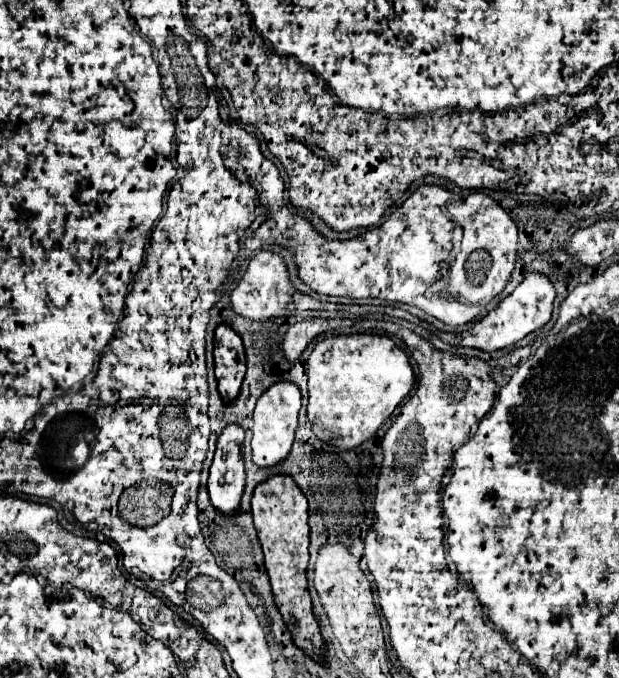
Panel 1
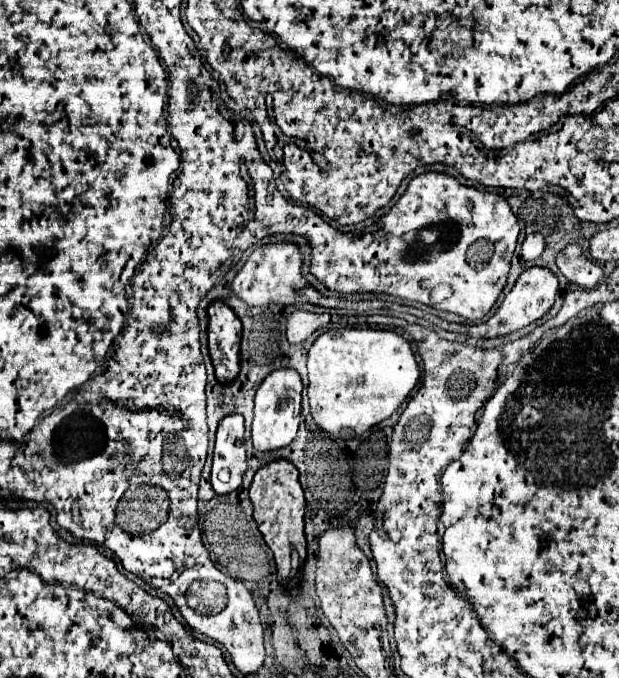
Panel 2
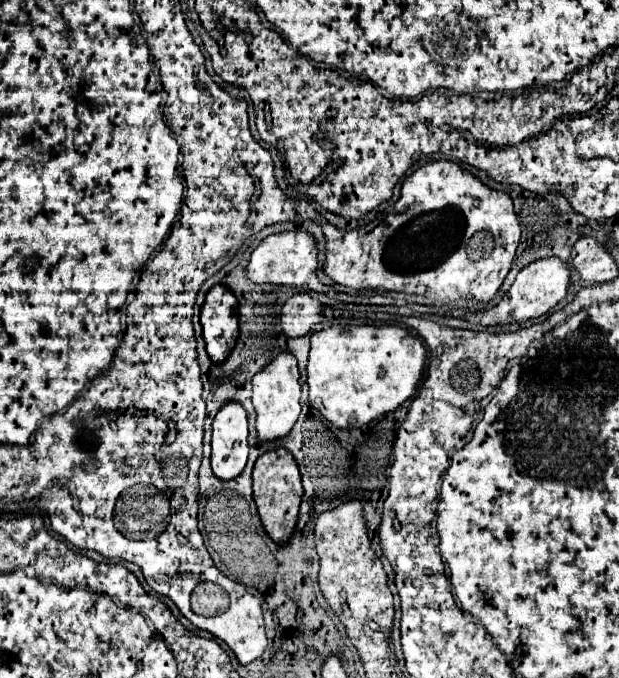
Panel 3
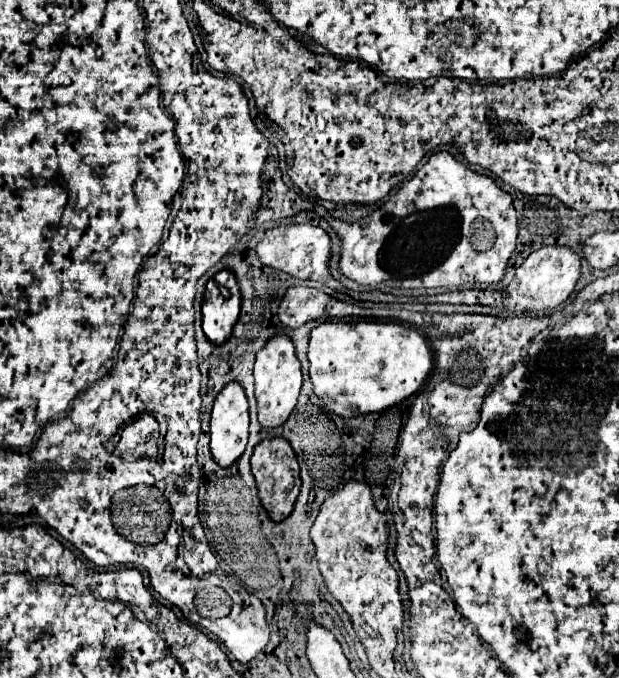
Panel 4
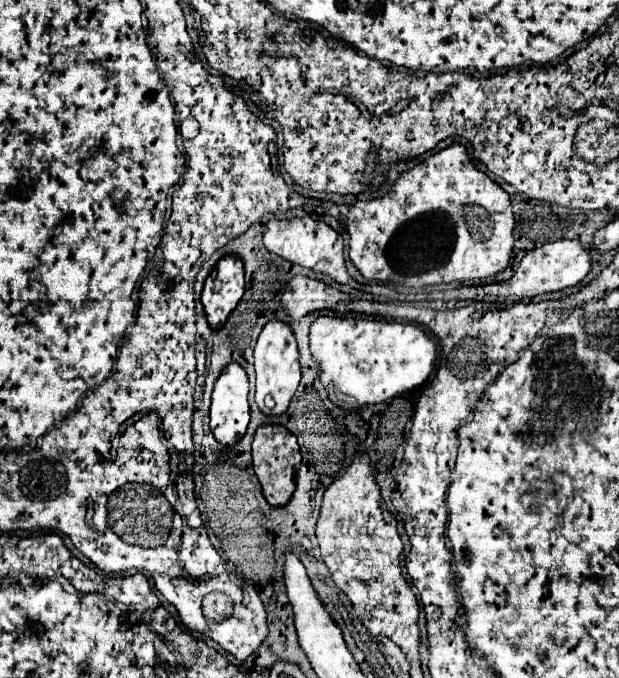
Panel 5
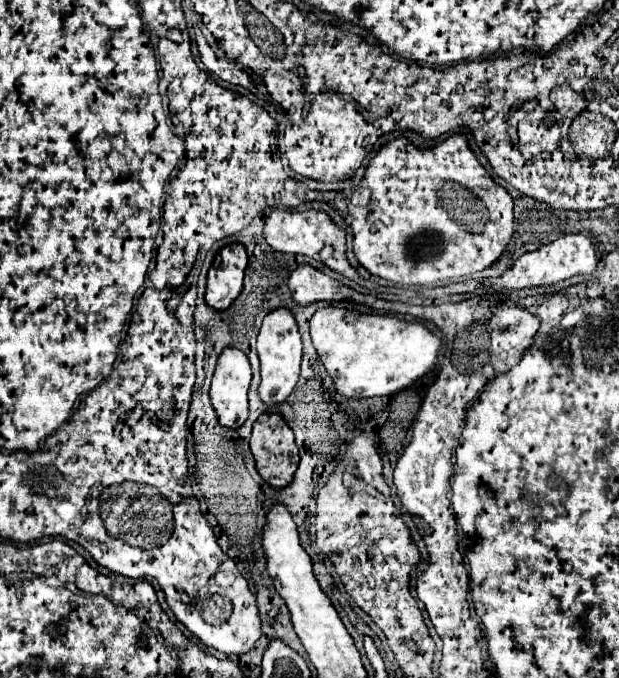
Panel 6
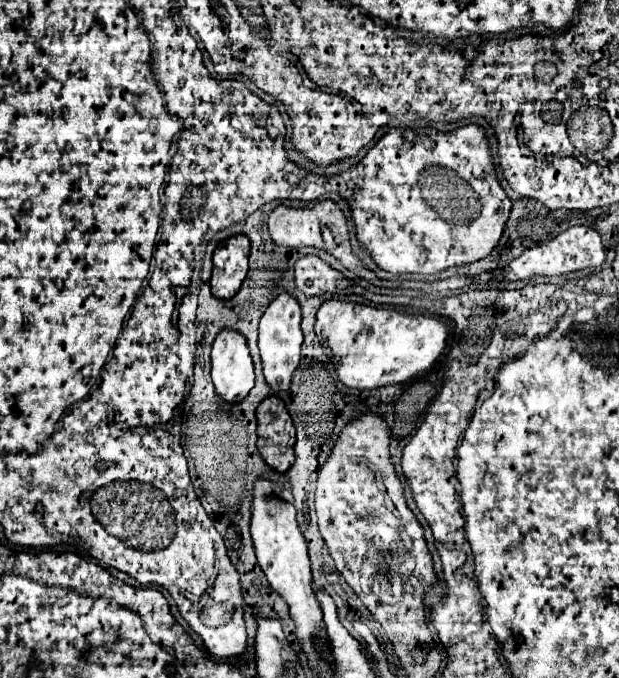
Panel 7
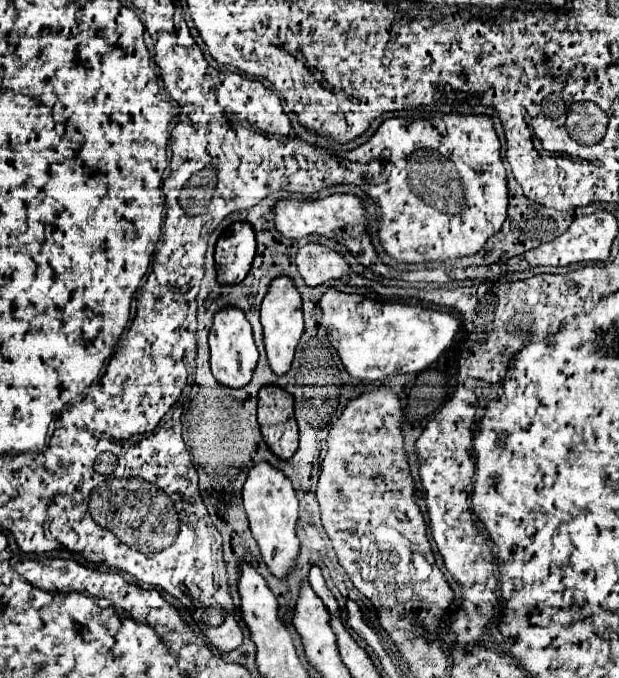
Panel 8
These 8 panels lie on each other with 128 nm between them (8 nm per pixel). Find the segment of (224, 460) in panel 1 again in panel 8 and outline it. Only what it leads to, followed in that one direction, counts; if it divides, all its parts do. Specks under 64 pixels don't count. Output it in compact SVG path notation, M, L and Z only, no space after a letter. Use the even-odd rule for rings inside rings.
M224 306L214 314L214 324L210 328L210 366L214 378L230 388L240 388L252 380L252 372L258 362L258 348L254 344L252 326L246 320L244 312L236 306Z

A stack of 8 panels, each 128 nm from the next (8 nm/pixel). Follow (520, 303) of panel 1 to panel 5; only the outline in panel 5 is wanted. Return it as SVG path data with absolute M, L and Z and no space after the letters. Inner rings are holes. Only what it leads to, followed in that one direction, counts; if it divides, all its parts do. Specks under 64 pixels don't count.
M558 240L558 242L542 244L540 248L530 250L522 258L518 270L510 278L510 294L518 298L532 298L536 294L564 290L582 282L590 272L590 268L592 268L590 252L580 244L580 240Z

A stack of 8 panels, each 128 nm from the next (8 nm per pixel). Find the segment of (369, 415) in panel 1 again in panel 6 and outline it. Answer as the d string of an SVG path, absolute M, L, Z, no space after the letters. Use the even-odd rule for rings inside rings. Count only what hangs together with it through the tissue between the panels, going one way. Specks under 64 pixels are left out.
M328 306L320 308L310 320L310 334L318 356L322 358L328 374L332 376L338 394L346 398L370 398L370 396L388 396L408 388L414 380L424 376L434 364L442 340L428 330L422 322L402 320L390 314L362 314L358 310Z

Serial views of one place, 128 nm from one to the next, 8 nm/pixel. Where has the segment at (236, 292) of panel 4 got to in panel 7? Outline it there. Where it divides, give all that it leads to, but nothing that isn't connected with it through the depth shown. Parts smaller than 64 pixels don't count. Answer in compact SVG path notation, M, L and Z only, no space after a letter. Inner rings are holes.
M244 234L230 236L214 250L214 270L210 278L216 298L232 298L248 272L250 240Z

